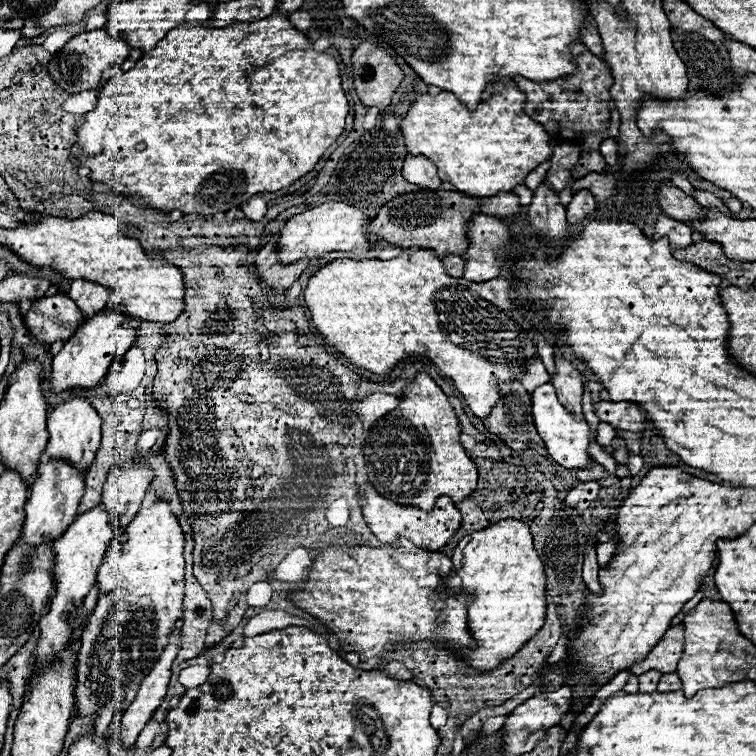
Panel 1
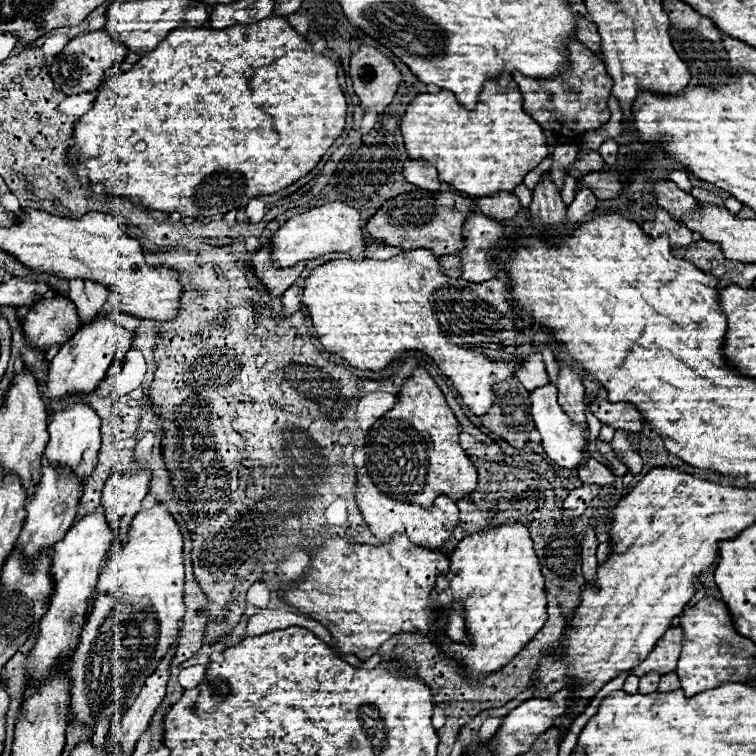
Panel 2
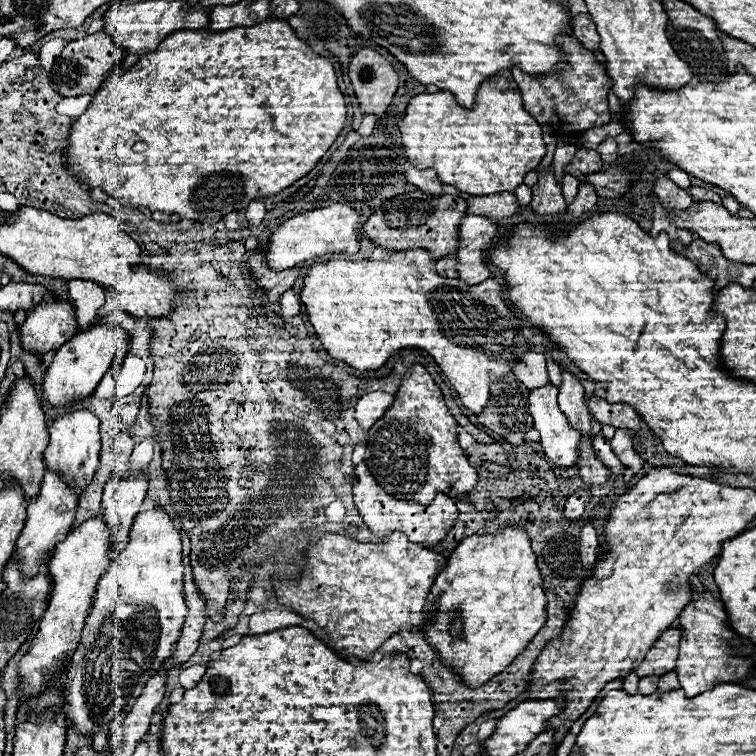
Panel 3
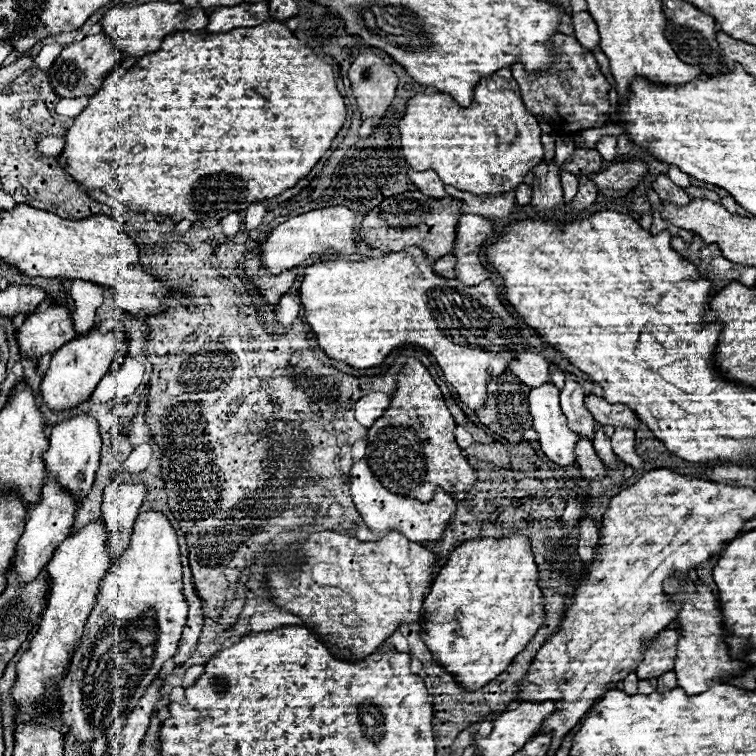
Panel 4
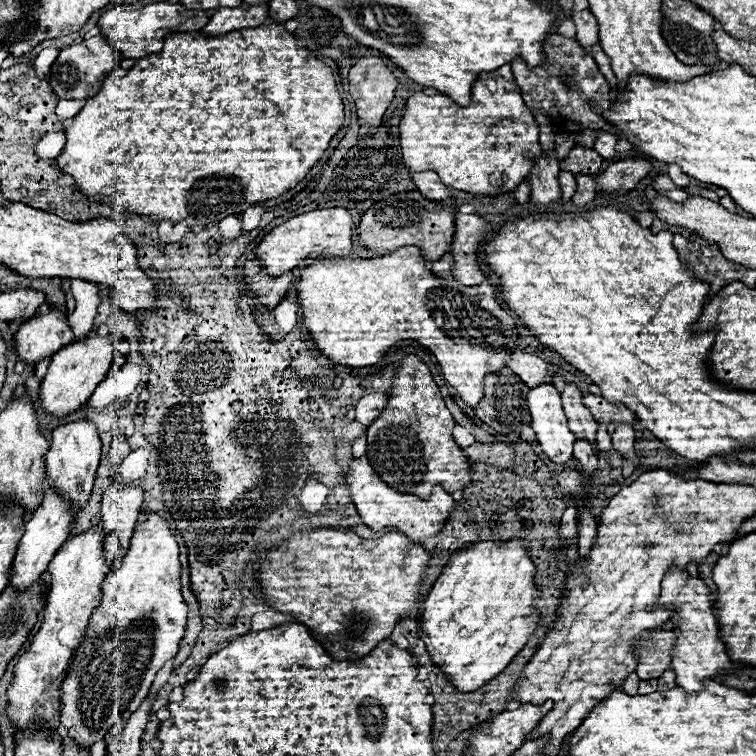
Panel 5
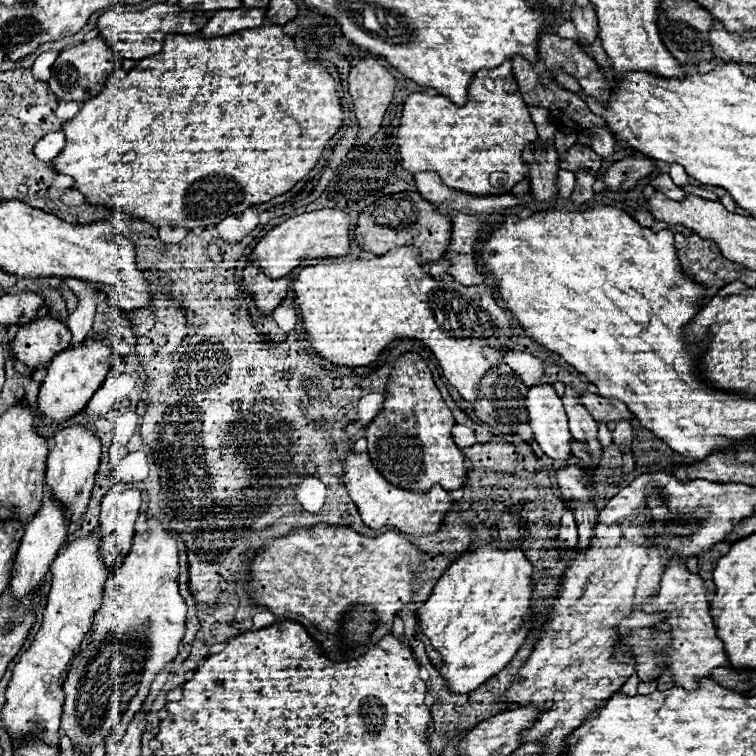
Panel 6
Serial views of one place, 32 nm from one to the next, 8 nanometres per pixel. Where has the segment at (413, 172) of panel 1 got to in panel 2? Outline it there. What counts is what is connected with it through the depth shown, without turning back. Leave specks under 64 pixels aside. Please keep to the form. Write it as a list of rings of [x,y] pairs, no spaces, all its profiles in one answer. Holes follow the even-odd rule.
[[[406,160],[406,168],[404,168],[404,178],[408,182],[412,182],[414,186],[428,190],[428,192],[440,192],[440,180],[436,176],[436,168],[432,166],[424,166],[422,162],[414,162],[414,160]]]

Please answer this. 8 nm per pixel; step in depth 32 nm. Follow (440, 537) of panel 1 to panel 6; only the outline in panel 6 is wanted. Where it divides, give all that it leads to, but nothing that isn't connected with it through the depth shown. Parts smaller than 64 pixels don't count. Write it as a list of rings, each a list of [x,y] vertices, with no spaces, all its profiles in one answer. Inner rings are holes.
[[[350,450],[346,454],[346,458],[342,462],[342,480],[344,480],[344,486],[350,494],[350,498],[358,506],[362,522],[366,526],[370,526],[372,530],[378,530],[382,526],[394,526],[400,532],[412,534],[412,536],[432,534],[440,528],[442,518],[446,516],[446,512],[450,512],[450,508],[454,504],[450,494],[440,486],[432,486],[428,492],[422,494],[422,492],[402,490],[394,484],[388,484],[384,480],[384,476],[380,474],[380,470],[376,470],[376,466],[372,464],[368,452]]]

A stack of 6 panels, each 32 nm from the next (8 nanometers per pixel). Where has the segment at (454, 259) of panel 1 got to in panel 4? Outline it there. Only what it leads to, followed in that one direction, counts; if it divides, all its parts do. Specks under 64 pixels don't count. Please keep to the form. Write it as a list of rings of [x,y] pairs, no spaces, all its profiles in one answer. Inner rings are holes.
[[[448,254],[448,256],[440,258],[440,260],[436,260],[434,262],[434,272],[438,276],[442,276],[442,278],[454,278],[456,276],[454,274],[454,258]]]

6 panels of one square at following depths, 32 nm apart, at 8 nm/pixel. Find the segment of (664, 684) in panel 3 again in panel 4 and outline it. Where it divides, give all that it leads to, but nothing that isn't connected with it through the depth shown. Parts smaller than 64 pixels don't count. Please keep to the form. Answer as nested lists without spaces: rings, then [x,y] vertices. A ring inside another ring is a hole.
[[[672,670],[666,672],[666,674],[662,674],[662,676],[658,678],[658,692],[672,690],[672,688],[676,688],[676,686],[678,686],[678,684],[676,684],[676,676],[674,676]]]

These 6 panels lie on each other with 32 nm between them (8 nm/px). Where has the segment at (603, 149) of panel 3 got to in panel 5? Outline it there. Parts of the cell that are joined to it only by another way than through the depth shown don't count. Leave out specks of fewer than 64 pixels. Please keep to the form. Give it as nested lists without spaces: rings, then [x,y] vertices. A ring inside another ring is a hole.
[[[598,130],[598,136],[596,136],[596,140],[594,140],[594,150],[596,150],[602,158],[610,160],[610,158],[616,154],[616,150],[614,150],[616,140],[618,140],[618,138],[616,138],[614,134],[608,134],[608,132],[604,132],[604,130]]]

